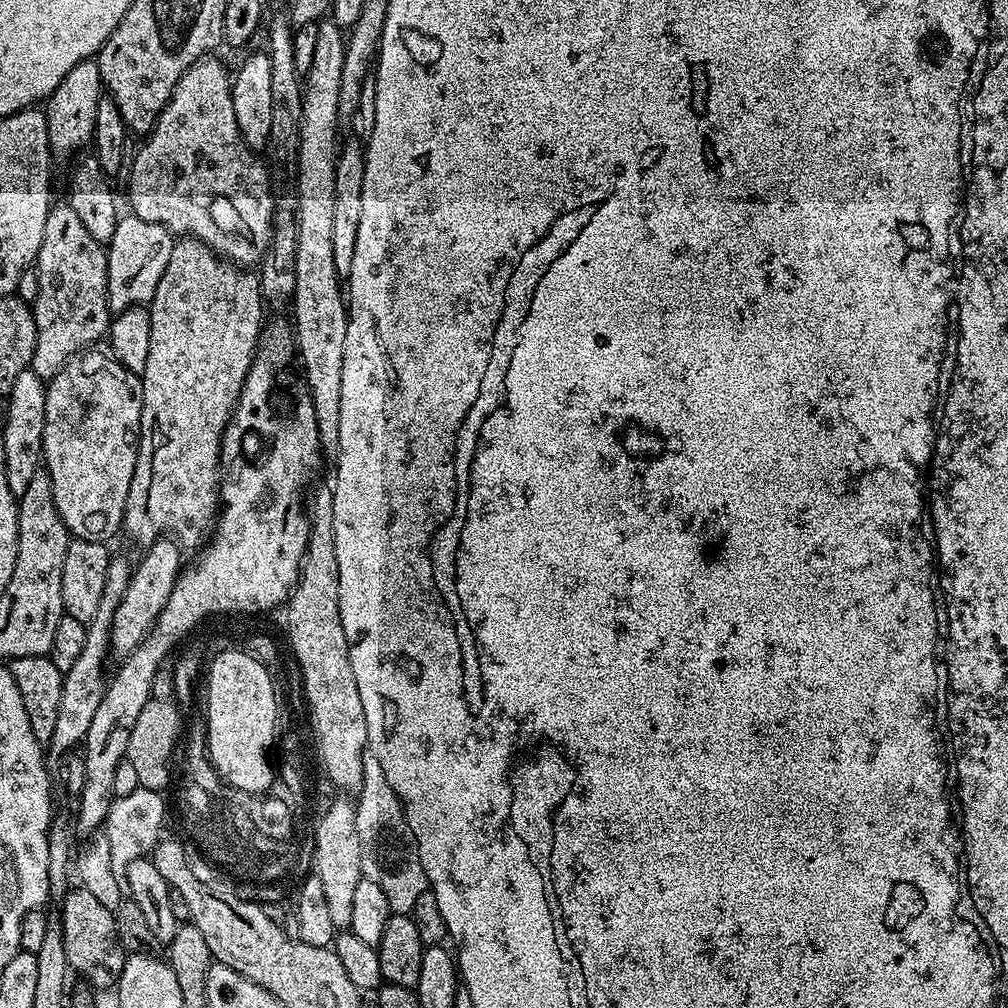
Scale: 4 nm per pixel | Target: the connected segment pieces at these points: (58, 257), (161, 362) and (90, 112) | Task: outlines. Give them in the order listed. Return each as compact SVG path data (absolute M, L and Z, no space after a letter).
M56 202L48 209L46 230L42 234L42 246L36 255L34 265L38 274L38 298L30 305L36 327L36 345L30 371L38 374L45 382L53 380L62 366L77 352L83 352L95 340L105 339L110 313L108 310L108 253L105 245L100 244L86 231L86 225L74 214L66 202Z
M180 238L173 243L170 250L170 262L166 262L166 270L162 270L162 278L158 282L158 290L154 290L154 298L148 308L150 314L150 355L146 357L146 366L142 373L142 391L140 401L140 442L136 450L134 478L130 482L130 494L126 498L123 531L136 544L147 546L165 534L171 534L185 549L195 549L205 543L206 537L214 527L218 515L218 469L220 467L220 438L224 428L232 419L232 412L240 397L242 386L246 382L246 374L256 356L256 344L260 341L260 333L266 322L262 297L262 284L254 277L247 276L247 271L239 270L237 265L219 257L199 238Z
M96 58L78 62L78 66L74 66L74 70L70 70L70 74L62 78L62 82L58 82L58 86L46 101L46 126L50 138L50 151L57 161L68 159L71 161L73 157L83 153L91 145L94 117L104 91L100 62Z

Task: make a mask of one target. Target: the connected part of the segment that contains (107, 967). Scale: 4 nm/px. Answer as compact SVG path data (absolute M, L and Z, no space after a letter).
M82 886L73 887L62 901L64 917L58 920L58 927L62 930L62 938L66 946L66 958L69 969L84 979L89 980L96 988L115 989L122 974L125 950L120 944L116 917L113 909L102 906L90 890Z

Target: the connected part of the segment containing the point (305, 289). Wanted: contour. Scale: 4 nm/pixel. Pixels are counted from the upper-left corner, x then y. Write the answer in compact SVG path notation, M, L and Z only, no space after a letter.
M331 18L321 19L316 24L316 33L314 59L310 61L310 70L302 80L300 142L295 151L297 257L294 258L295 283L290 307L298 364L300 360L304 367L304 384L308 387L306 396L314 406L320 446L325 453L335 454L340 450L338 413L342 407L342 346L346 346L348 310L341 279L334 270L331 228L334 218L334 170L338 155L336 127L342 124L338 114L338 93L342 91L346 36L340 25Z

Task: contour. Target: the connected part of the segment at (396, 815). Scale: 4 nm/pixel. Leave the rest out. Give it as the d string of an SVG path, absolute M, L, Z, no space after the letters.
M371 754L364 757L361 798L356 806L356 821L358 846L362 850L363 879L374 882L386 893L386 902L393 913L411 914L414 902L418 902L418 897L423 892L429 891L426 870L422 870L416 839L406 822L404 805L400 803L398 794L394 794L390 782L386 782L386 774L382 774L378 758Z

